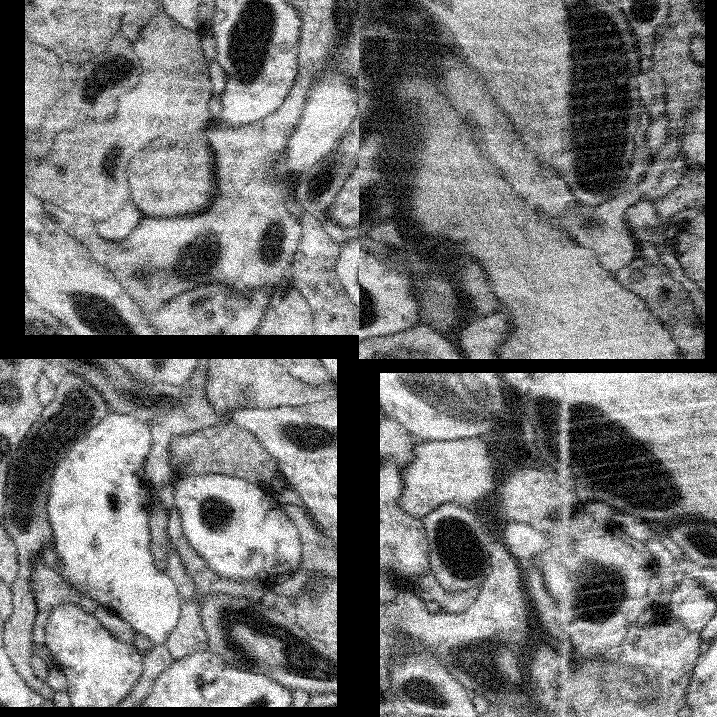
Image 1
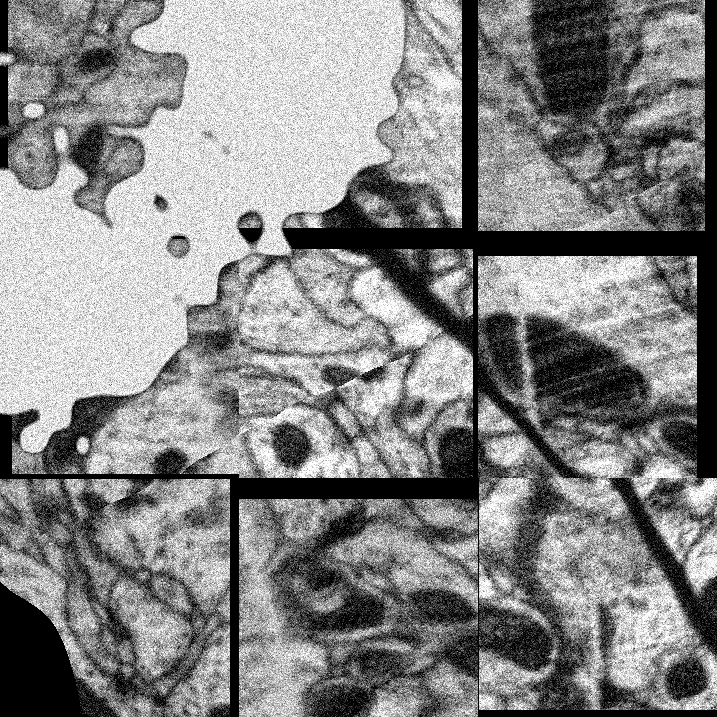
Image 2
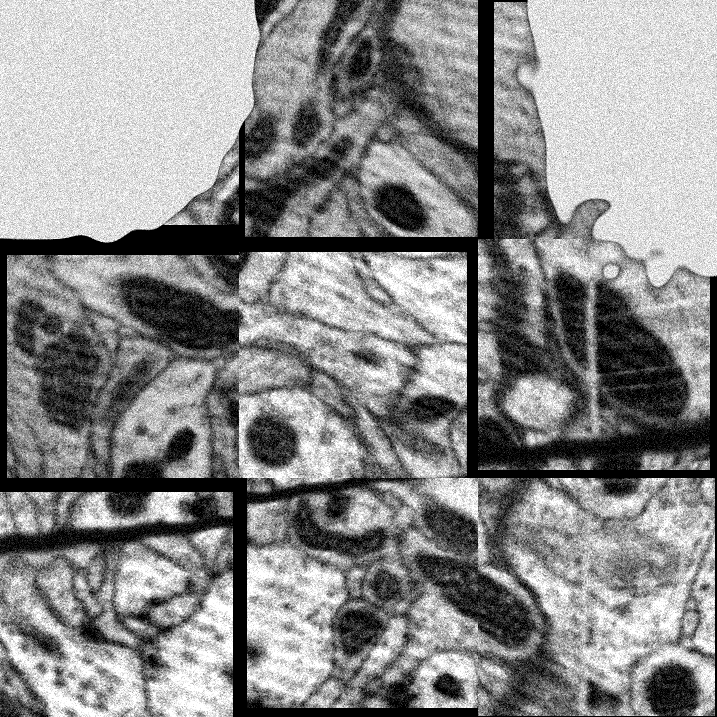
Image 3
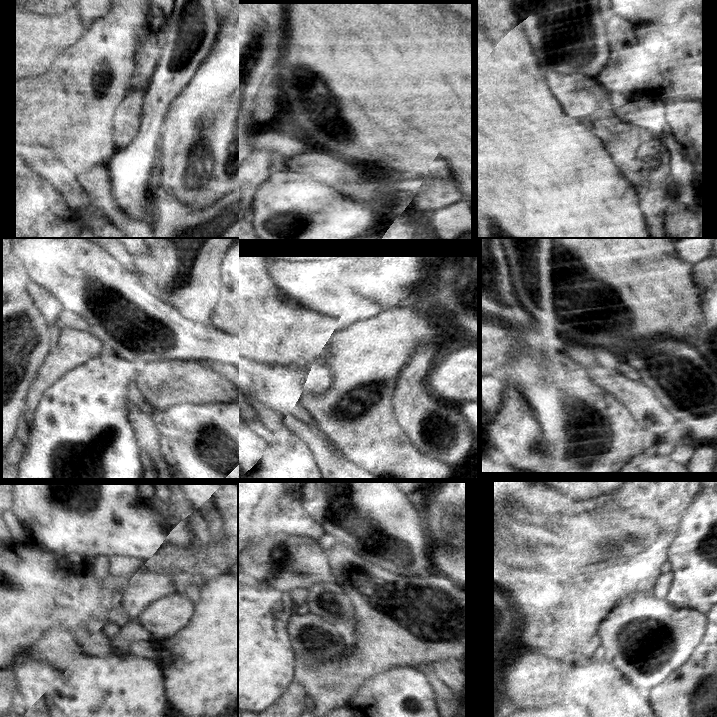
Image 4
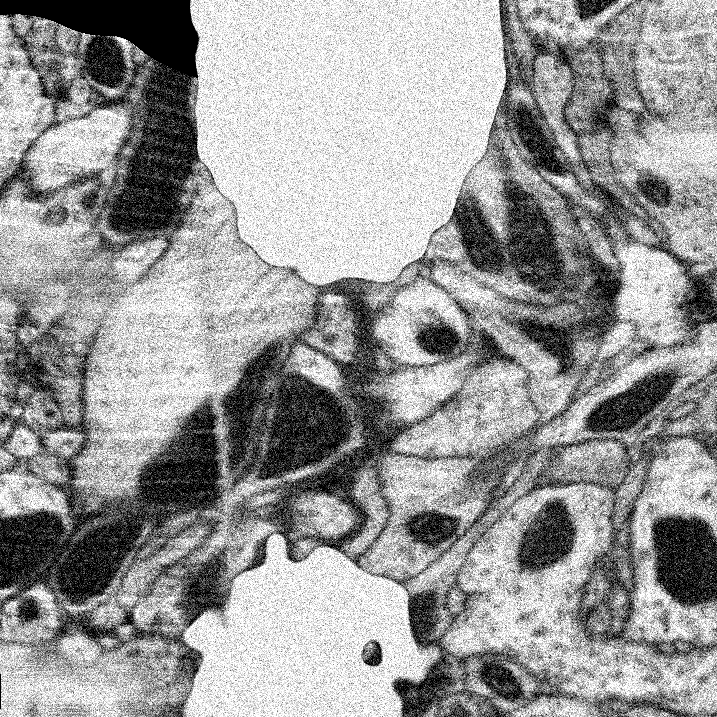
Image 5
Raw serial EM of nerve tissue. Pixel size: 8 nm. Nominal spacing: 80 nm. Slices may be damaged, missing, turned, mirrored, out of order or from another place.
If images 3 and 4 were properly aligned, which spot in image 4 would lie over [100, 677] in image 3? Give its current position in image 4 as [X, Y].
[125, 687]

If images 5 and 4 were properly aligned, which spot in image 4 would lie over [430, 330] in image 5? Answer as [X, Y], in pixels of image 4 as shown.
[283, 220]

